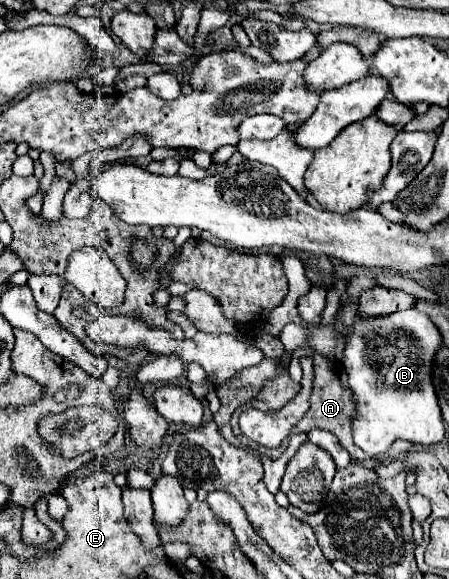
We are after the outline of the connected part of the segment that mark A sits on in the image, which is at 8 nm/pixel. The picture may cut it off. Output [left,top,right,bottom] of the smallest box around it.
[292,354,366,460]

